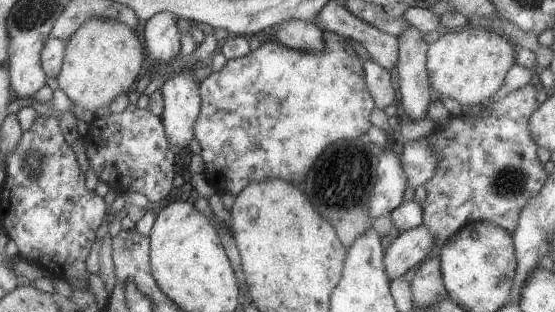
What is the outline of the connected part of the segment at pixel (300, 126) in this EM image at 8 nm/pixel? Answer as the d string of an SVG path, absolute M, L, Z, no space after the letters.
M324 31L323 34L324 42L326 42L324 52L312 54L312 52L302 52L302 50L288 48L278 44L278 42L266 42L266 44L261 44L262 46L258 50L254 50L246 54L246 56L238 59L228 59L222 70L212 72L199 85L202 106L200 116L198 116L194 126L194 133L195 138L198 139L202 147L201 156L204 159L206 180L216 189L216 192L230 192L236 197L248 184L264 182L264 180L286 180L286 182L296 186L296 184L306 180L306 174L310 172L312 164L316 162L316 156L328 144L333 144L338 140L359 141L361 136L367 134L368 130L373 126L370 123L370 114L377 107L365 82L363 60L356 54L356 50L352 48L352 40L329 31Z

